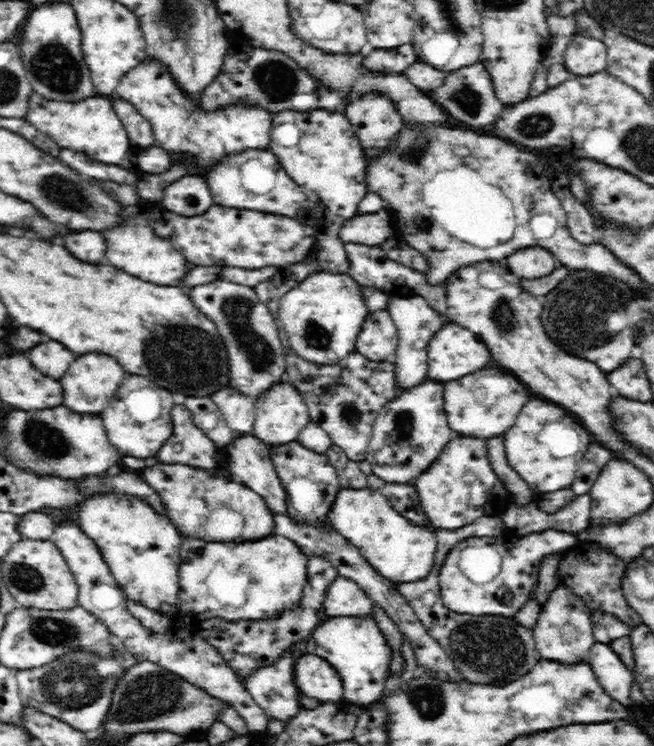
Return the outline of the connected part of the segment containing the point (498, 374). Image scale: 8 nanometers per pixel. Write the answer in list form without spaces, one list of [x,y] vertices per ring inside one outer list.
[[[482,368],[460,380],[444,384],[446,394],[446,414],[450,427],[457,434],[476,434],[476,436],[498,436],[510,430],[522,412],[522,408],[532,400],[526,386],[510,374],[498,368]]]

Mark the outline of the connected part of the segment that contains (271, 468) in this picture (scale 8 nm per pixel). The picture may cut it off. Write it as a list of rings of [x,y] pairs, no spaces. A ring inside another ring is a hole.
[[[239,435],[230,446],[225,448],[227,450],[228,462],[224,467],[227,468],[230,474],[236,476],[252,490],[262,495],[275,514],[292,519],[288,491],[280,480],[273,462],[270,460],[269,445],[254,435]]]

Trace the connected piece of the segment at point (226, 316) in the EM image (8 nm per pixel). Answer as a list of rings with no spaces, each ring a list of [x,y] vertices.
[[[218,280],[218,282],[204,284],[204,286],[194,286],[188,292],[188,296],[194,302],[194,306],[210,322],[214,322],[214,326],[218,330],[218,336],[222,338],[222,344],[224,344],[225,353],[228,356],[228,386],[232,386],[241,393],[256,399],[274,381],[281,380],[284,377],[285,356],[281,338],[278,336],[280,332],[276,327],[276,323],[274,323],[270,310],[260,302],[260,298],[256,296],[256,292],[252,288],[234,282],[226,282],[226,280]]]

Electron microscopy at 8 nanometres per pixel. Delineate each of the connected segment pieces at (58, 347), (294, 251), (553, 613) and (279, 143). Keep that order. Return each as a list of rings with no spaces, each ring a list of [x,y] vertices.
[[[48,340],[42,342],[30,350],[24,352],[26,360],[40,372],[44,372],[46,376],[52,378],[62,378],[66,374],[66,370],[70,368],[70,364],[80,356],[78,352],[68,350],[64,344]]]
[[[216,204],[190,216],[166,211],[168,218],[150,222],[154,234],[158,238],[170,240],[174,248],[196,266],[238,266],[254,270],[264,266],[294,264],[308,254],[314,240],[308,226],[280,214],[264,214],[248,209],[234,210]]]
[[[561,582],[541,604],[537,622],[534,623],[534,642],[541,658],[571,663],[588,657],[595,645],[595,619],[587,602],[566,582]]]
[[[310,110],[302,114],[284,112],[274,114],[272,119],[274,126],[269,134],[269,149],[316,204],[318,218],[326,234],[322,252],[316,258],[322,270],[347,272],[344,243],[336,238],[336,232],[357,215],[358,204],[368,191],[367,171],[370,164],[364,157],[352,124],[344,114],[330,110]]]

